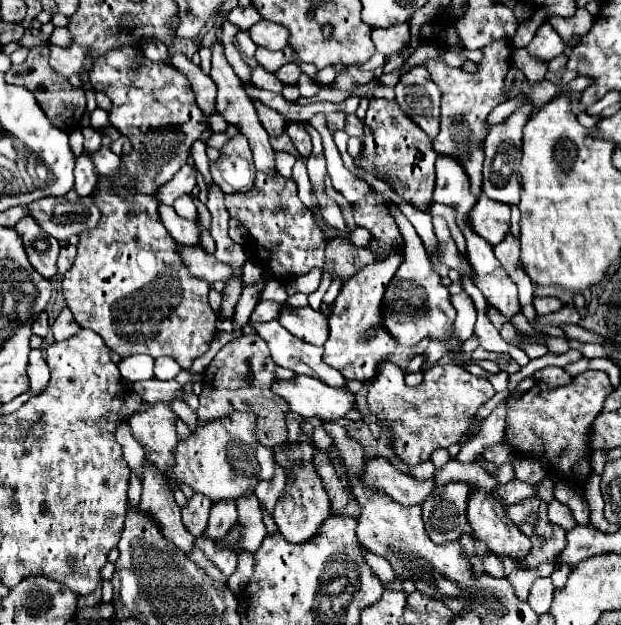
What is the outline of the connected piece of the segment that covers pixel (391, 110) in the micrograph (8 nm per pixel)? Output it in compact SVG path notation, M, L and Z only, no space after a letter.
M372 99L366 119L364 119L364 137L362 137L362 159L356 161L356 167L368 171L370 175L386 181L402 199L428 212L434 203L432 193L436 185L436 153L432 151L432 141L412 119L408 119L396 101Z

